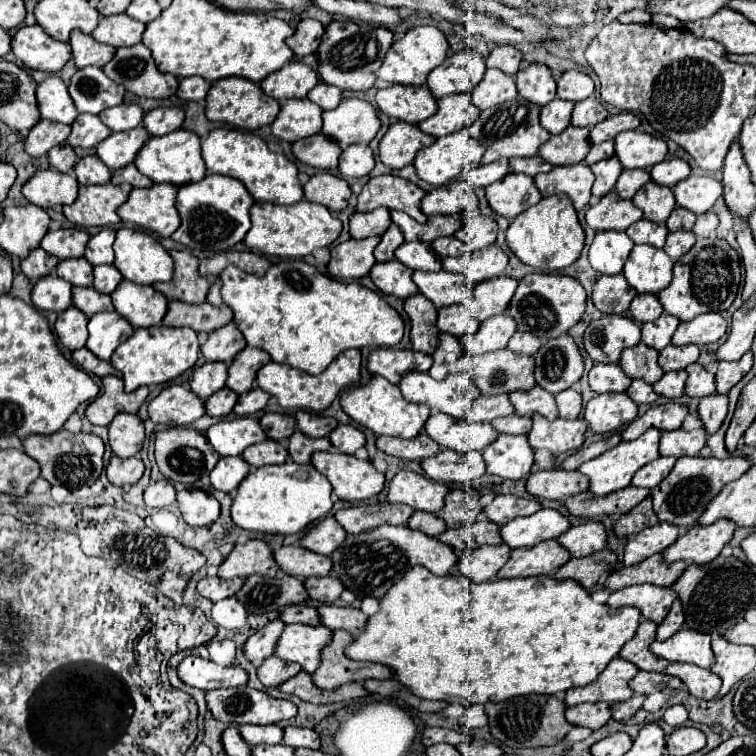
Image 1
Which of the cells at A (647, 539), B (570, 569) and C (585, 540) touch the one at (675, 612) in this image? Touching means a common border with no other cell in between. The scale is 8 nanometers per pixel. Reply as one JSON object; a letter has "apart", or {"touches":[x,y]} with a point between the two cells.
{"A":"apart","B":"apart","C":"apart"}

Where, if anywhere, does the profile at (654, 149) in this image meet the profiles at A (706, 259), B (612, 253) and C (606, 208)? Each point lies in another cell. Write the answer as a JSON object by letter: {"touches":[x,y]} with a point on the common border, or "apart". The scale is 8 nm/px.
{"A":"apart","B":"apart","C":"apart"}

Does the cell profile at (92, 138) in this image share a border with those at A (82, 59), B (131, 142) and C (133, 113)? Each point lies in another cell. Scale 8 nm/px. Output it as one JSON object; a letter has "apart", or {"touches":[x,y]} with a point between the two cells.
{"A":"apart","B":{"touches":[105,139]},"C":{"touches":[105,124]}}

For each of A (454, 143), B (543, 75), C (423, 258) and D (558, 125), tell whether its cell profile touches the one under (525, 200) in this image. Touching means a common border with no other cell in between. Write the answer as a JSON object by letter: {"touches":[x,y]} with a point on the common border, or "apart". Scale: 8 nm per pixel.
{"A":"apart","B":"apart","C":"apart","D":"apart"}

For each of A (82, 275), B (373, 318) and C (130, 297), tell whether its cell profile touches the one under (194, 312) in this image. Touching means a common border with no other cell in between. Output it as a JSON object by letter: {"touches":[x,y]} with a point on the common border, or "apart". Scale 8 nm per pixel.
{"A":"apart","B":{"touches":[230,310]},"C":{"touches":[166,313]}}

